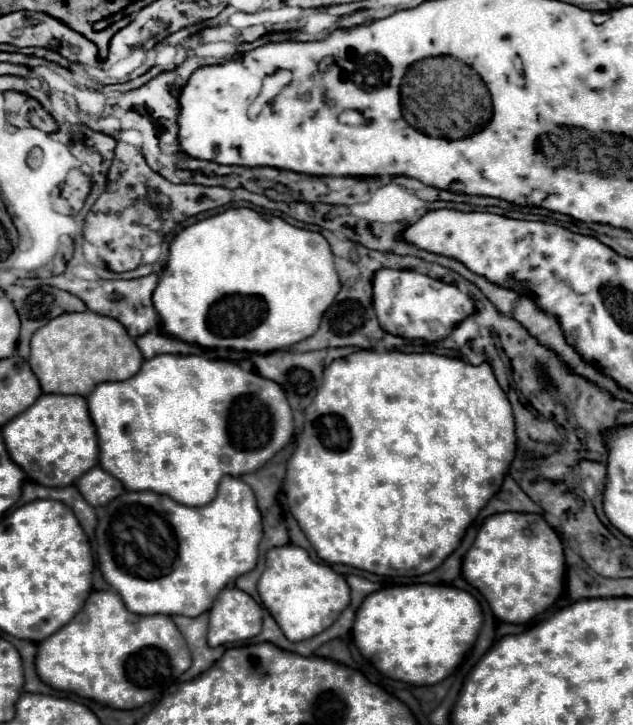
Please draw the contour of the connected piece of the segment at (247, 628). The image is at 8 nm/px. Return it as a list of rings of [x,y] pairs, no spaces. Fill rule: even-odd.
[[[225,587],[209,609],[207,643],[219,647],[255,637],[261,631],[261,615],[263,609],[251,595],[237,587]]]

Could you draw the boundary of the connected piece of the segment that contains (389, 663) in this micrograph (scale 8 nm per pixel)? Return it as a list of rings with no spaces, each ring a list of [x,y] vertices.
[[[395,585],[363,599],[353,623],[353,641],[363,659],[371,661],[385,677],[435,685],[463,661],[477,639],[483,615],[475,597],[449,585]]]

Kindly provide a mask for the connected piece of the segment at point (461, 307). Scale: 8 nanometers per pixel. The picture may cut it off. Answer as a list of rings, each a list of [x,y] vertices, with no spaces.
[[[379,269],[373,277],[373,309],[377,313],[379,325],[387,333],[397,337],[401,335],[405,339],[419,337],[437,343],[443,341],[465,317],[469,317],[475,311],[475,305],[471,297],[461,293],[455,285],[447,285],[439,279],[431,279],[415,271]]]

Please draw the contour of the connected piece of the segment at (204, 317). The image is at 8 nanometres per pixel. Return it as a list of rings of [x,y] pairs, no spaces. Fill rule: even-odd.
[[[229,209],[183,229],[175,237],[169,263],[153,293],[153,305],[165,331],[185,343],[269,353],[311,337],[339,289],[333,253],[321,233],[293,227],[279,217],[267,219],[253,209]]]

